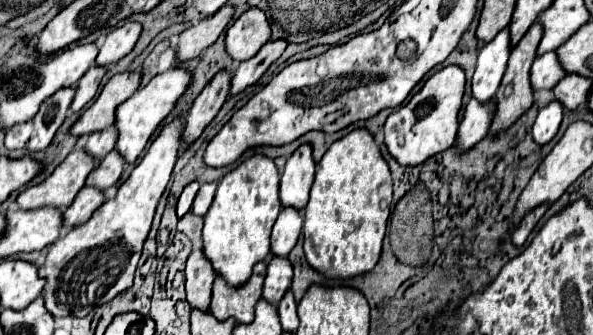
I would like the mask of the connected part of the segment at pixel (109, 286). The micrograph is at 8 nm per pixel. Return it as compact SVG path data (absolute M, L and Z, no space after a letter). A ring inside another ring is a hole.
M173 120L169 126L165 126L147 150L145 158L119 186L117 196L95 210L89 222L75 226L63 238L51 244L45 264L39 266L39 276L47 280L41 294L49 314L55 314L55 318L65 318L67 314L83 318L95 306L111 302L133 284L143 242L151 230L157 204L177 162L181 130L183 120Z

